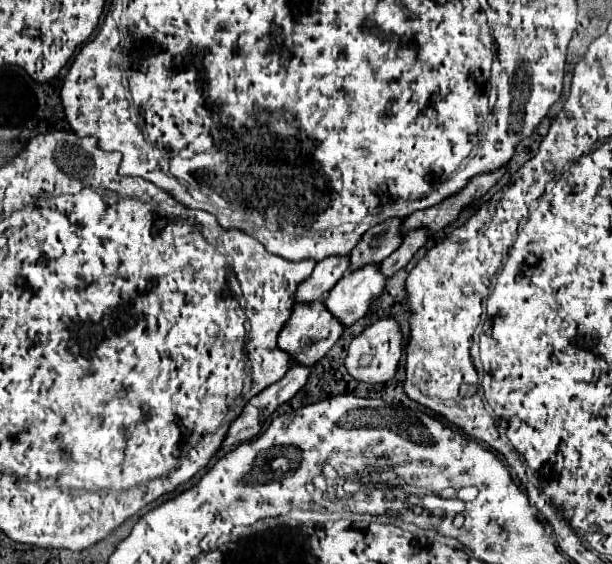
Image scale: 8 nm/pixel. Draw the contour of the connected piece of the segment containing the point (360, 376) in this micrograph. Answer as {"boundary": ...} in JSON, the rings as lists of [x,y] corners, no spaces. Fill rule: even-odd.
{"boundary":[[[381,318],[381,320],[373,322],[369,328],[365,328],[351,342],[347,358],[345,358],[345,366],[355,380],[367,382],[367,384],[379,384],[379,382],[387,382],[395,376],[399,360],[401,360],[401,352],[403,352],[403,334],[401,334],[399,320]]]}

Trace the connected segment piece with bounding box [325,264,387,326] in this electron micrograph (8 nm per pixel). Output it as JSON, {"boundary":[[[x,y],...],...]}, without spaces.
{"boundary":[[[367,264],[359,270],[351,270],[329,292],[325,306],[345,326],[351,326],[353,322],[363,318],[373,300],[383,294],[385,282],[387,278],[383,276],[379,264]]]}

